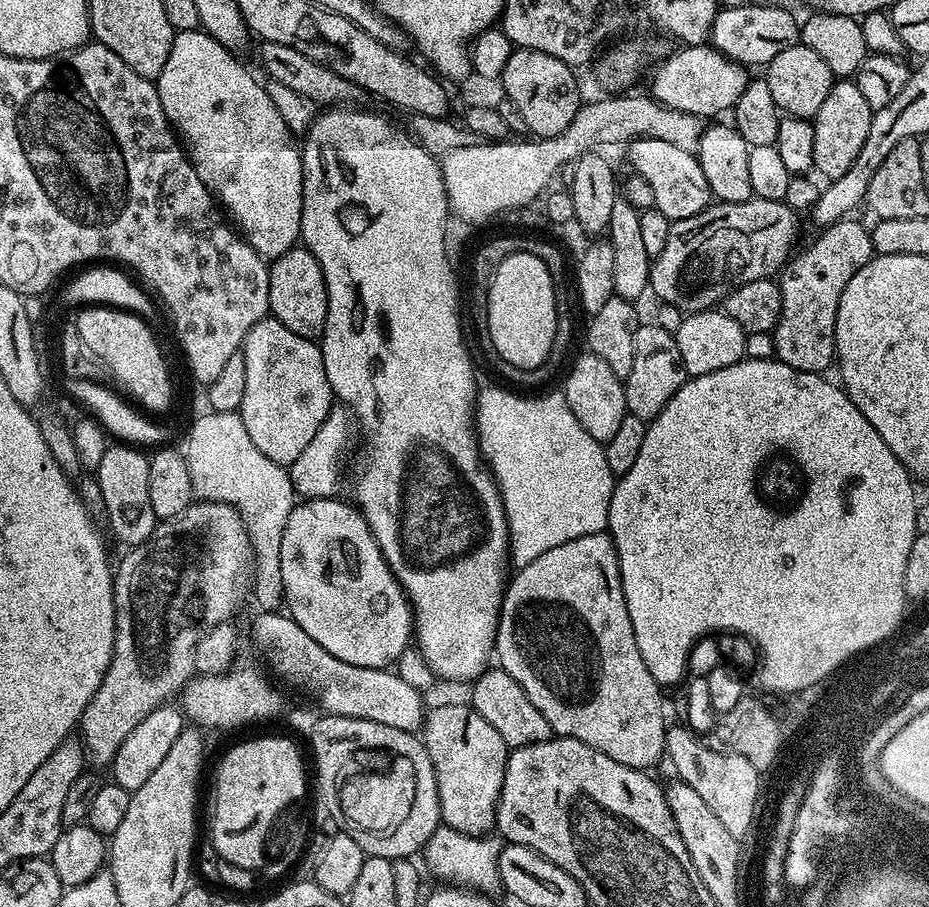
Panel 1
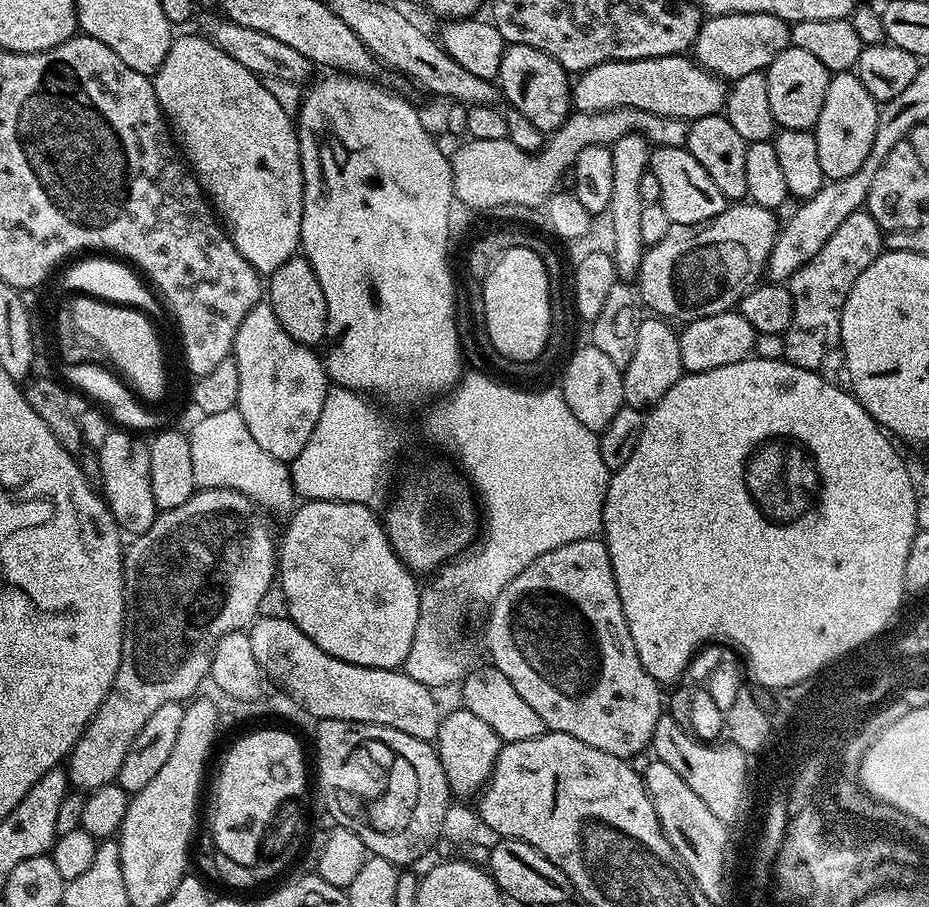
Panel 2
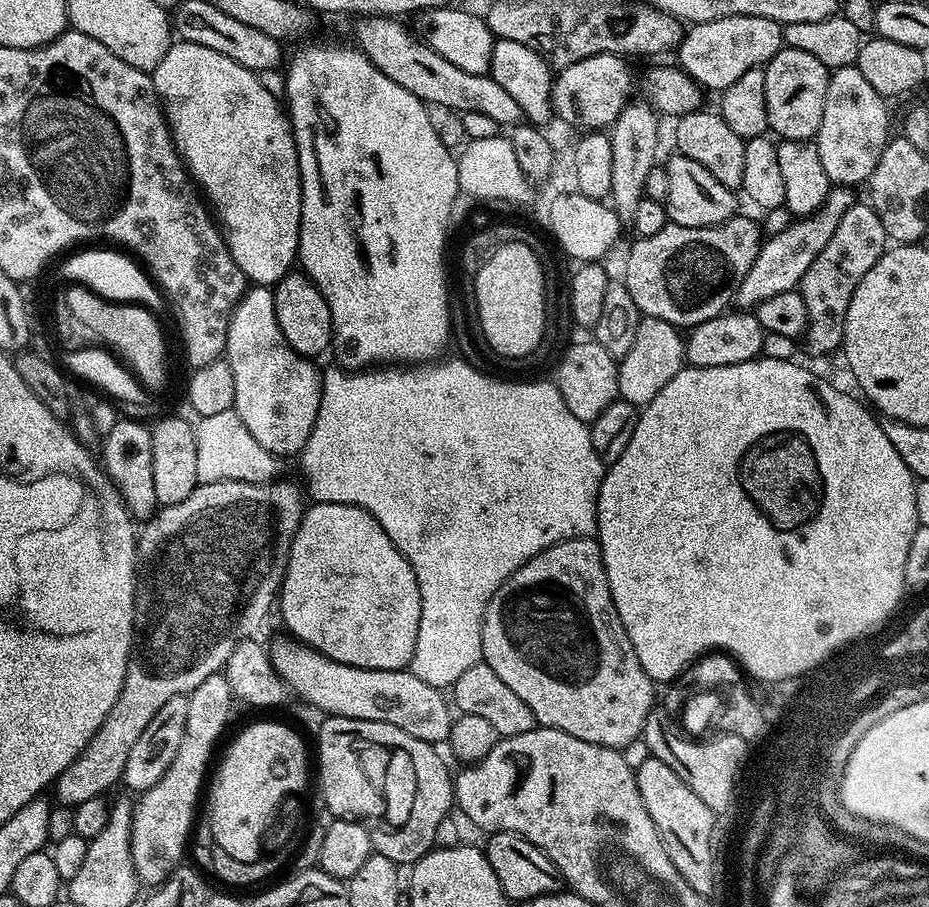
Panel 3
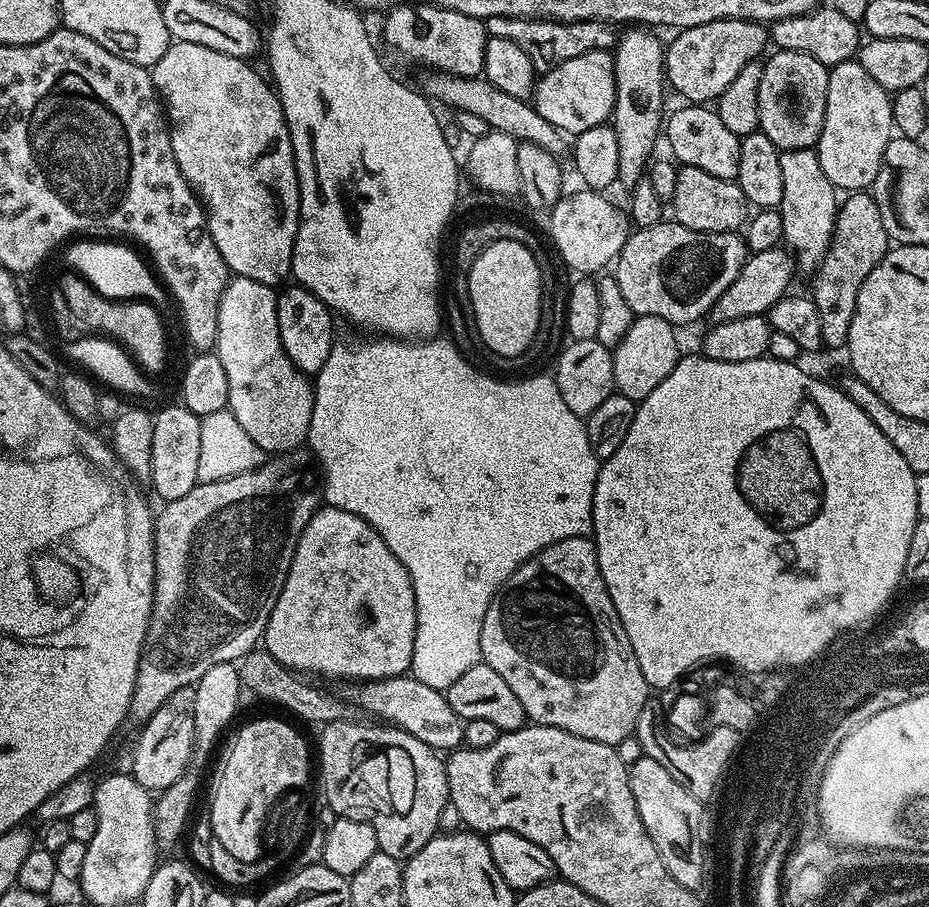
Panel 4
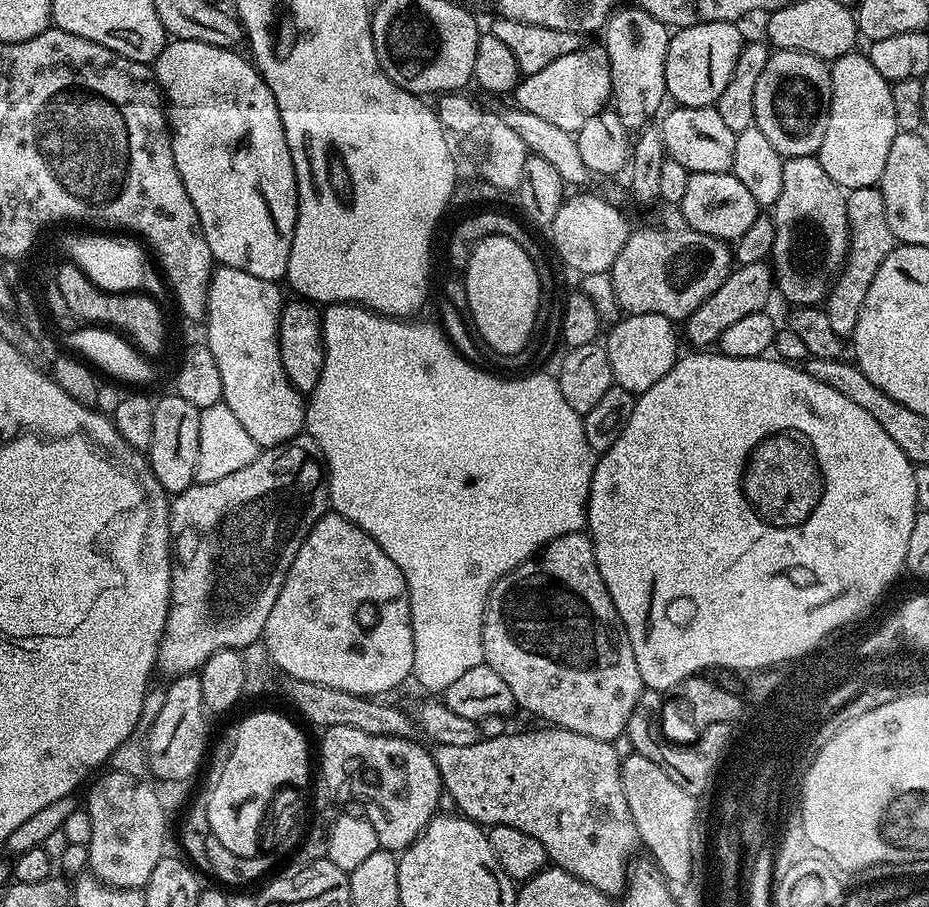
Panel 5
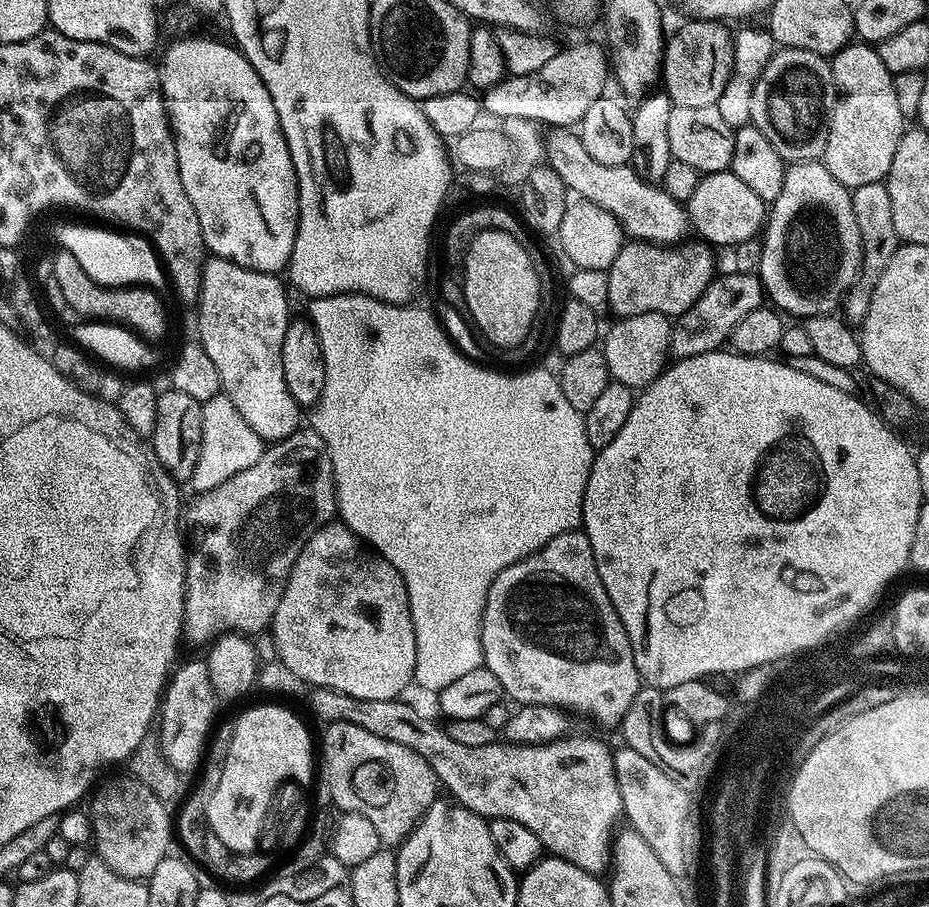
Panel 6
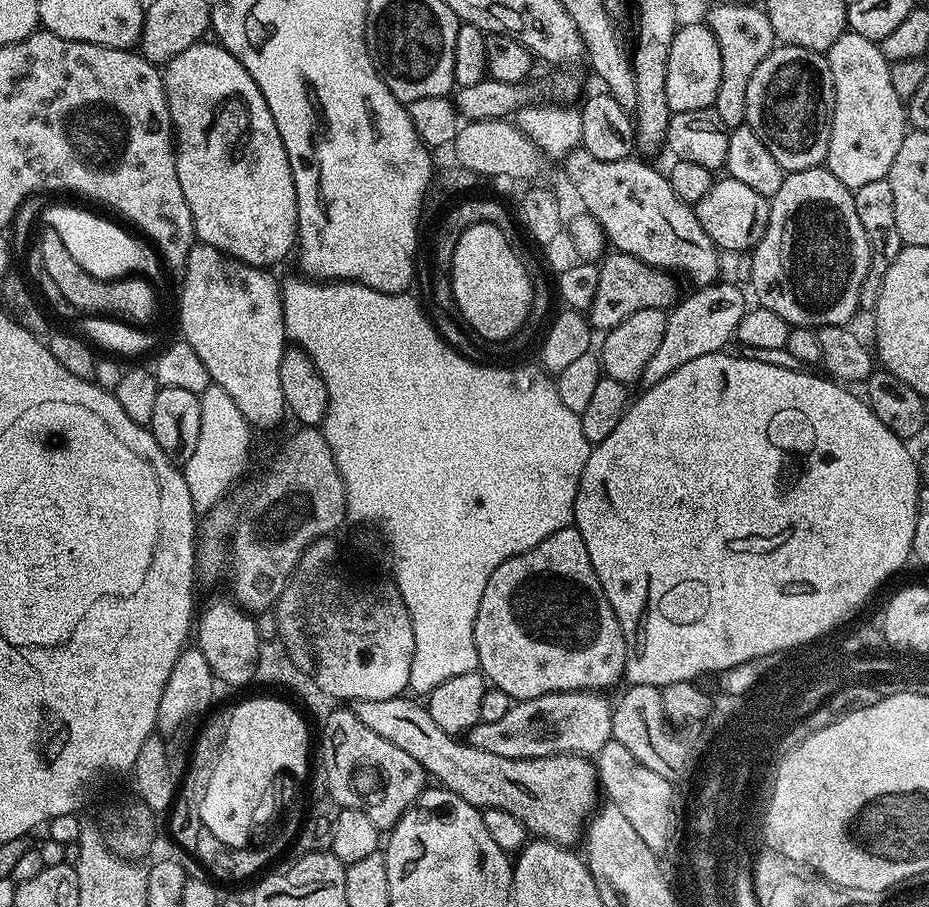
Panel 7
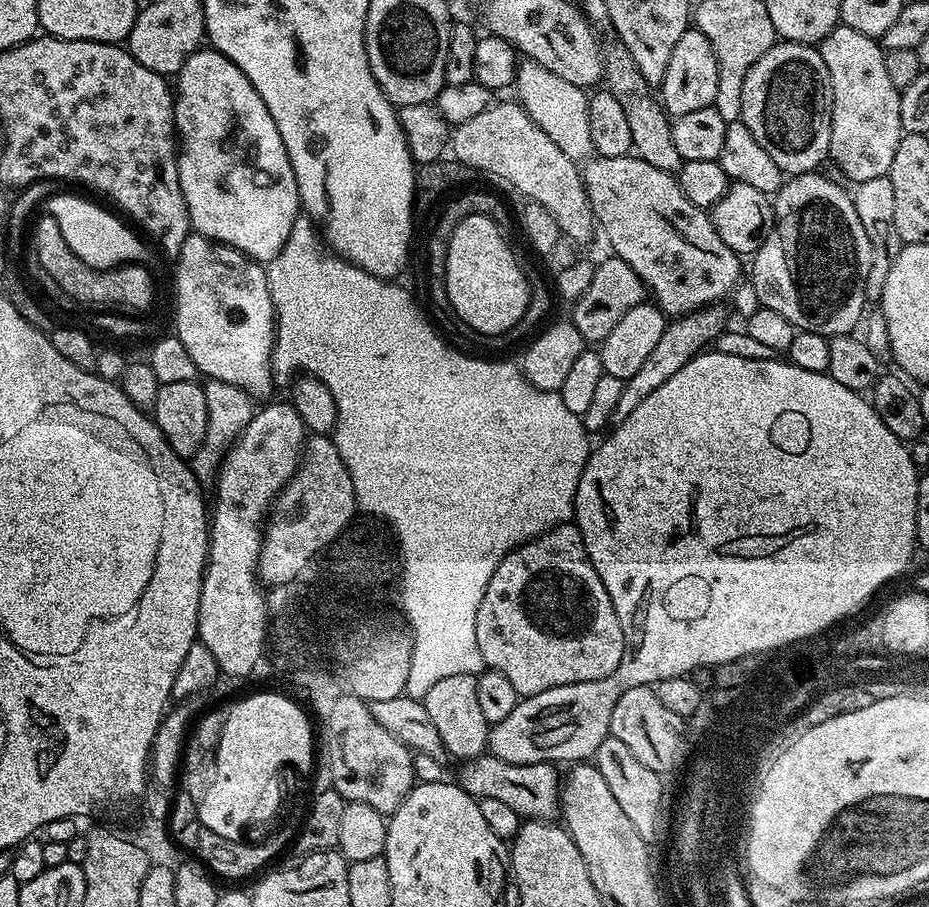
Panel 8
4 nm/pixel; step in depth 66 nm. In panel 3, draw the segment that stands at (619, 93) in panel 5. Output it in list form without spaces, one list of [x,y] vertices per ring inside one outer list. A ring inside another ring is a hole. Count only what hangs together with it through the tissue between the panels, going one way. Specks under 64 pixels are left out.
[[[643,99],[635,100],[625,104],[616,121],[610,125],[610,207],[624,222],[634,218],[638,202],[646,198],[646,174],[657,167],[656,151],[660,148],[661,117],[651,104]]]

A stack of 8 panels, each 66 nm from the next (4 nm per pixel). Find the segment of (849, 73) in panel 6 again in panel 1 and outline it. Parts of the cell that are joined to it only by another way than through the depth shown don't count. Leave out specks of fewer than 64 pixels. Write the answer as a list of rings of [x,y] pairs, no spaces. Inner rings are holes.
[[[840,78],[833,83],[830,94],[826,94],[826,102],[822,102],[822,110],[812,120],[814,126],[814,162],[813,169],[824,175],[825,181],[842,178],[846,170],[850,170],[854,158],[858,158],[858,150],[866,143],[866,134],[870,131],[873,109],[866,102],[862,90],[858,90],[855,79]]]

